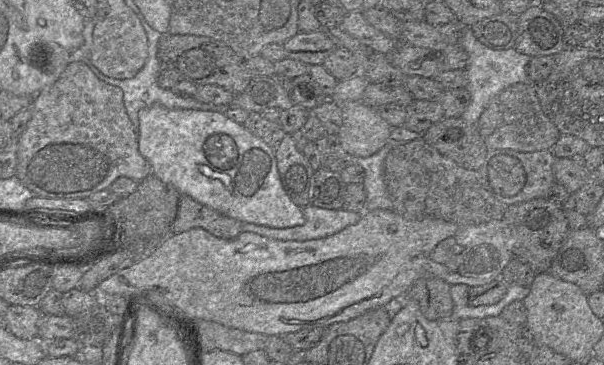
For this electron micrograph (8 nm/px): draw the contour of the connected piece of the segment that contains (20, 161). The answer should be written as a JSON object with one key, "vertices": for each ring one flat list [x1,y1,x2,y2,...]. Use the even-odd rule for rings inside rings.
{"vertices":[[71,62,59,79,33,97,31,118,18,138,16,177,36,196,86,199,107,189,119,177,140,182,152,174,151,164,140,154,137,132,127,114,123,91,107,84,84,62]]}

